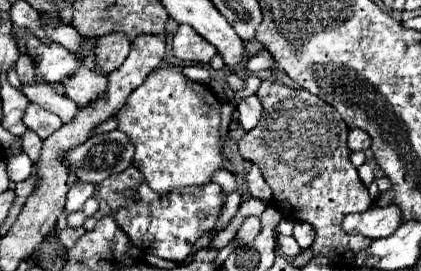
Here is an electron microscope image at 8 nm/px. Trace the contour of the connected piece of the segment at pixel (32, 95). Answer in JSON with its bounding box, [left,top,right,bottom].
[22,83,78,123]

